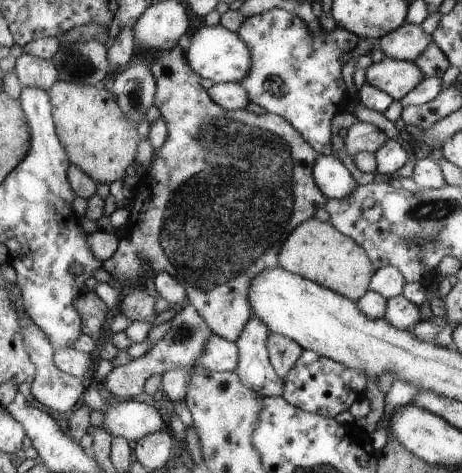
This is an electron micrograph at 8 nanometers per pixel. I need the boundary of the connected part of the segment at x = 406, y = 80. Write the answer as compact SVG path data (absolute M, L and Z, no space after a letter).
M383 58L379 62L373 62L365 70L366 82L381 89L394 100L401 100L425 78L426 75L415 62L395 58Z

